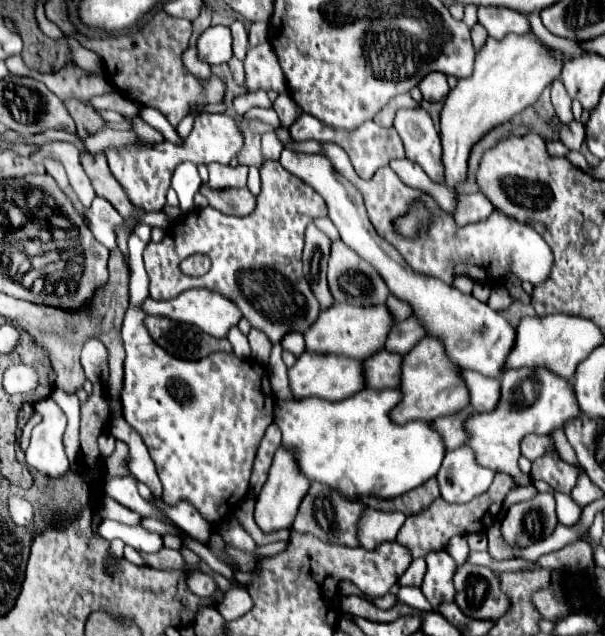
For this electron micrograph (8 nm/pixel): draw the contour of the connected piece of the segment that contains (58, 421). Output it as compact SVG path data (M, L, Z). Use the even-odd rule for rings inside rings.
M51 398L37 402L35 412L39 412L43 420L33 428L31 444L25 452L27 466L49 478L61 478L69 470L69 460L63 450L63 430L67 418L59 404Z

